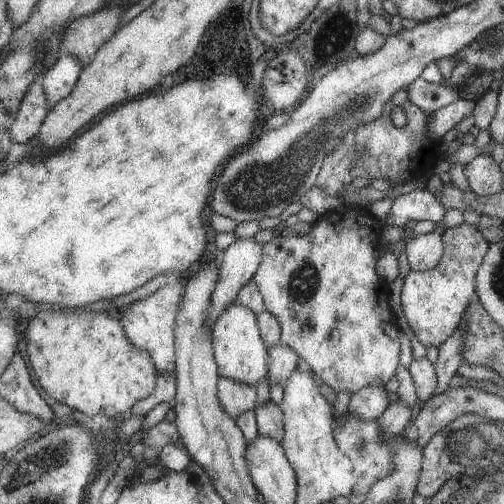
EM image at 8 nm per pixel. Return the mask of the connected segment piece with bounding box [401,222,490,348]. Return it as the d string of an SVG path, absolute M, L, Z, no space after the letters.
M465 222L456 228L447 228L441 236L444 242L443 258L430 270L410 271L404 279L401 293L404 316L414 336L424 346L436 348L458 329L463 313L475 299L475 280L490 247L479 229Z

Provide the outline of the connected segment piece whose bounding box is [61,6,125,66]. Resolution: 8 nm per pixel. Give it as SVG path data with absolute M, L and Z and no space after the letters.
M107 6L70 22L64 28L62 53L76 56L83 66L88 66L88 62L96 56L100 47L114 36L124 11L125 8Z

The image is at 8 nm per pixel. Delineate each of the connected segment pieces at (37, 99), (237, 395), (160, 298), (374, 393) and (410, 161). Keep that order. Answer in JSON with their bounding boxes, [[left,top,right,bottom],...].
[[11,82,48,143],[219,377,257,421],[117,277,185,375],[348,386,390,422],[318,88,444,196]]

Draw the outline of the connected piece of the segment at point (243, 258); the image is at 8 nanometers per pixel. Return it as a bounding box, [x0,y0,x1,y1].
[208,238,262,328]

